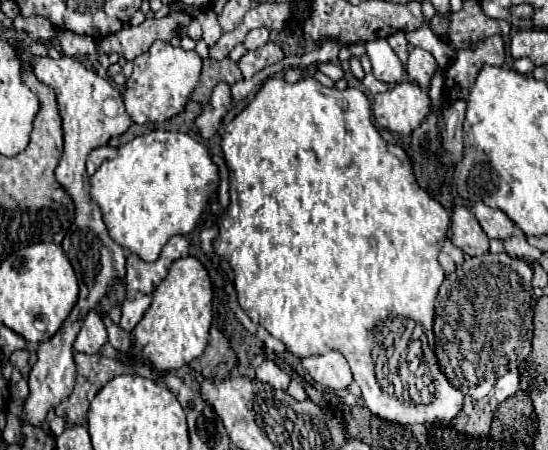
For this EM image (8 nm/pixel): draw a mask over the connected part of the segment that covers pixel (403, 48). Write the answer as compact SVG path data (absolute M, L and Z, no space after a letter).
M394 32L394 34L388 36L388 42L390 42L392 50L396 52L396 56L398 56L401 62L406 65L409 54L409 45L408 42L406 42L406 38L404 38L404 34L402 34L402 32Z

